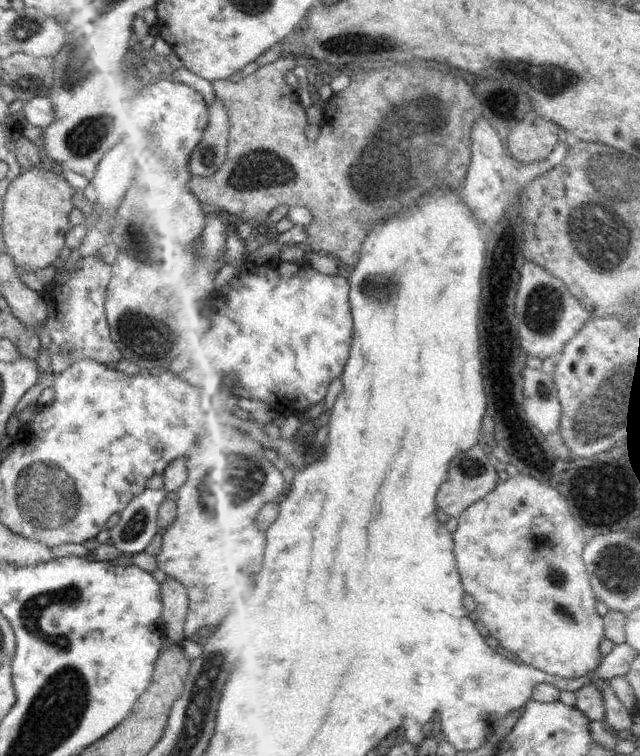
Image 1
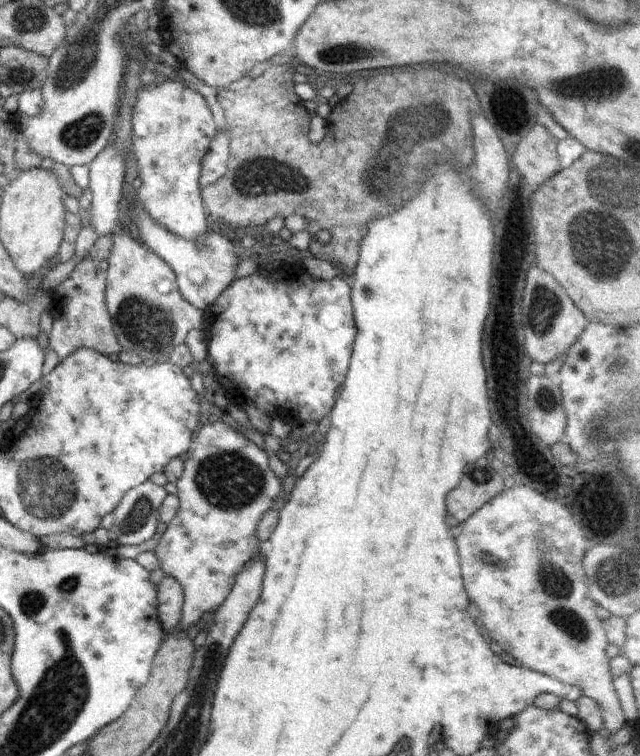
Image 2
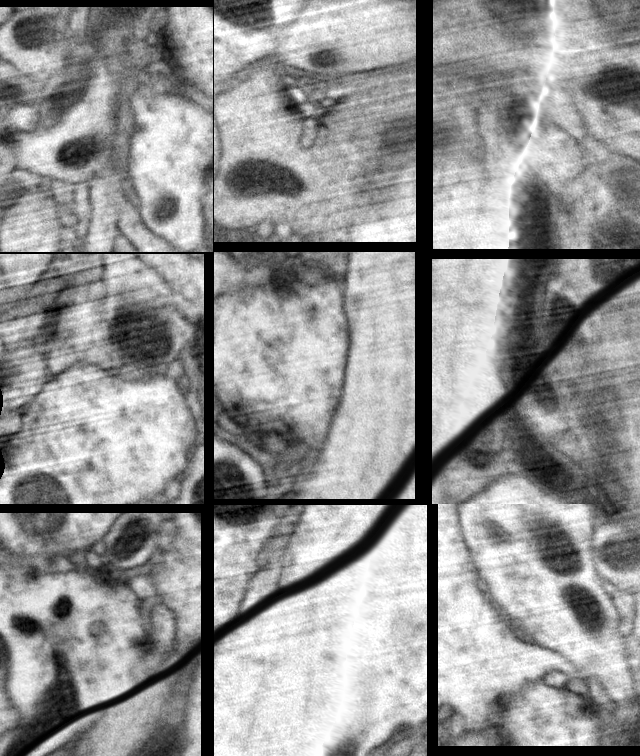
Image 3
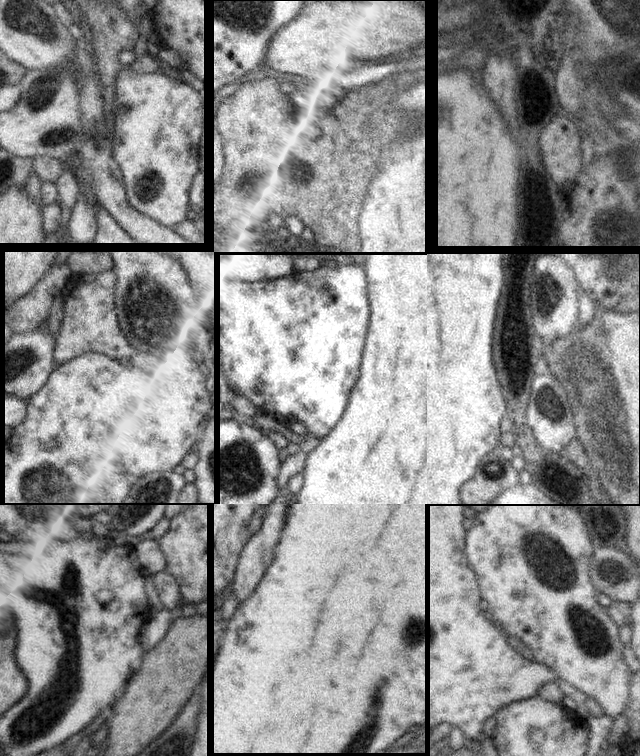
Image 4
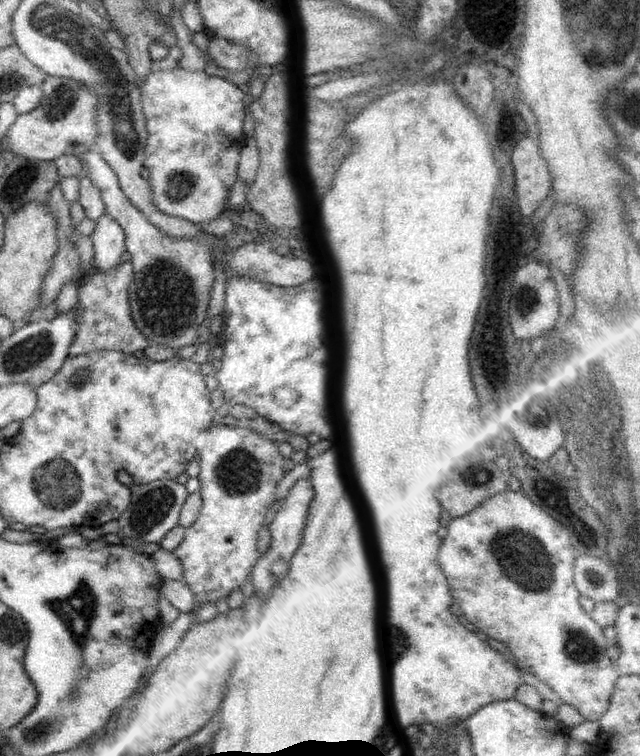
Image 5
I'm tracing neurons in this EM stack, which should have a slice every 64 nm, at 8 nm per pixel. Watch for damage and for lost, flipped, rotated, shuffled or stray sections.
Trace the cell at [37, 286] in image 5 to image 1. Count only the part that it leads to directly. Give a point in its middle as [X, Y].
[37, 221]

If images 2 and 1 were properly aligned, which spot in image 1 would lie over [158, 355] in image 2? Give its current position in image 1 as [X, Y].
[160, 362]

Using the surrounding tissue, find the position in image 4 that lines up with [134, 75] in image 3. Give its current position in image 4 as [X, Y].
[121, 56]

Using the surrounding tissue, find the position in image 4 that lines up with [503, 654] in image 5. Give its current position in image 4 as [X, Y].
[523, 649]

